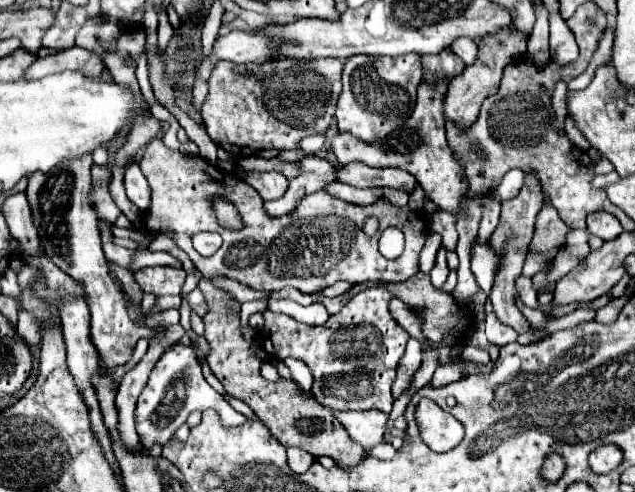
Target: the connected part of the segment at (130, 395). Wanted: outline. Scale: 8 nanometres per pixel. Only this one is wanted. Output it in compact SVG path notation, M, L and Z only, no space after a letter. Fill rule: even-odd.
M175 324L175 326L167 328L167 334L163 338L153 340L149 344L147 354L141 358L141 362L123 376L115 402L119 402L119 434L123 434L123 442L127 442L127 446L131 446L131 450L139 450L139 444L141 444L139 436L135 432L135 416L133 416L137 396L141 394L143 386L147 384L149 372L153 370L153 366L157 364L161 354L167 348L171 348L183 334L188 334L191 343L208 355L210 346L204 336L198 336L192 329L187 331L181 324Z

